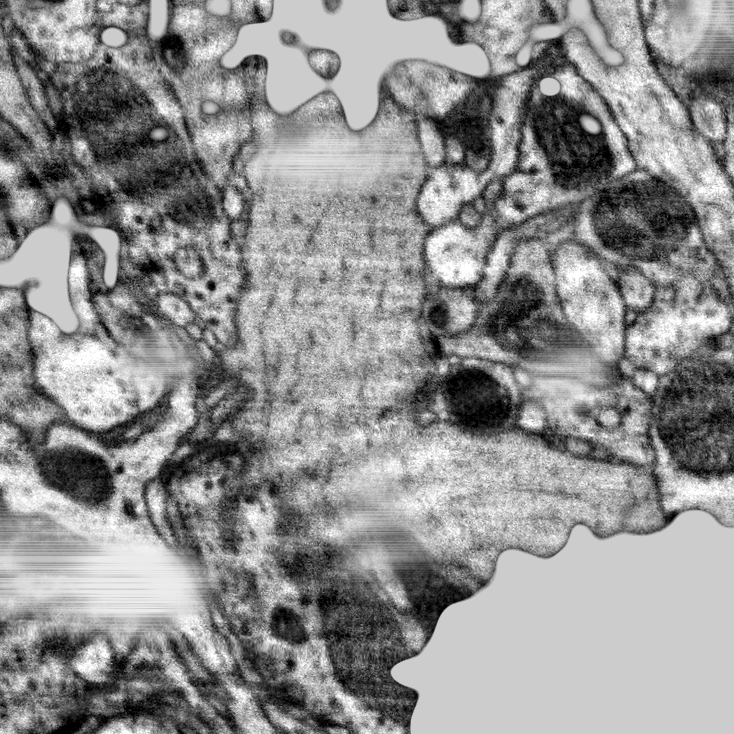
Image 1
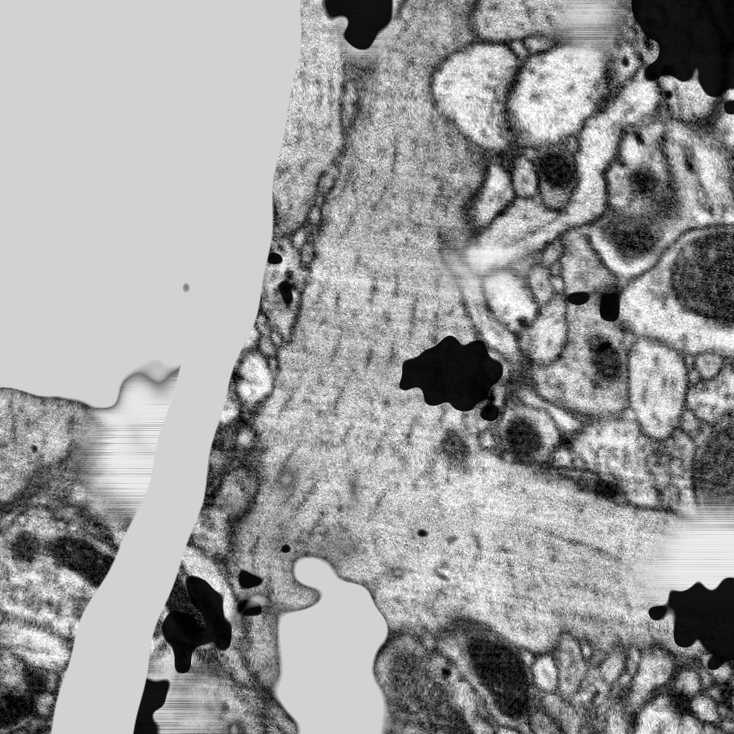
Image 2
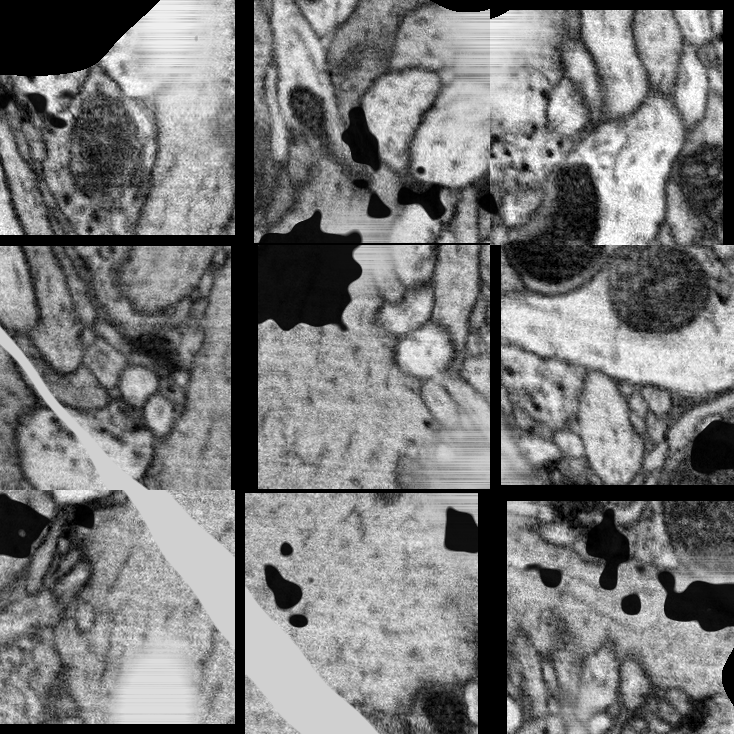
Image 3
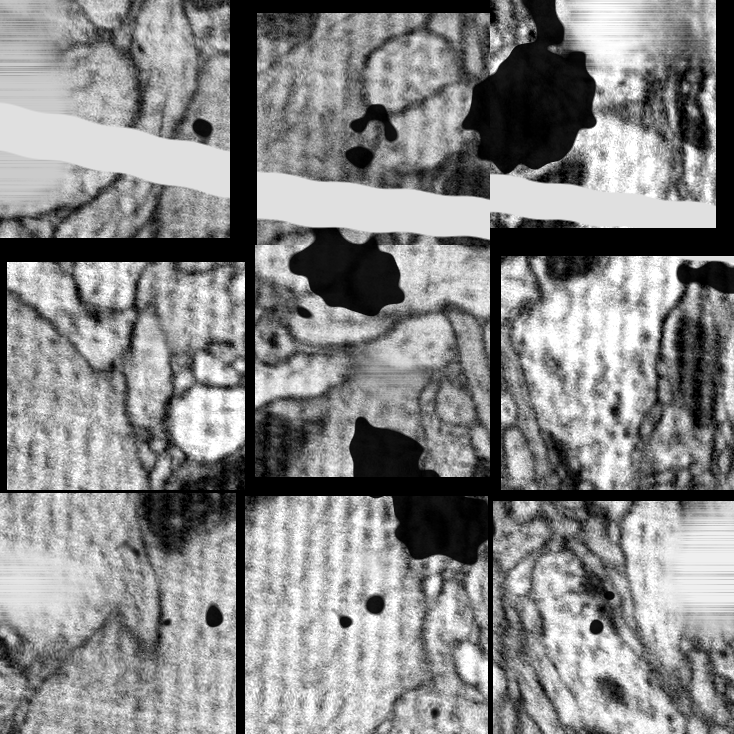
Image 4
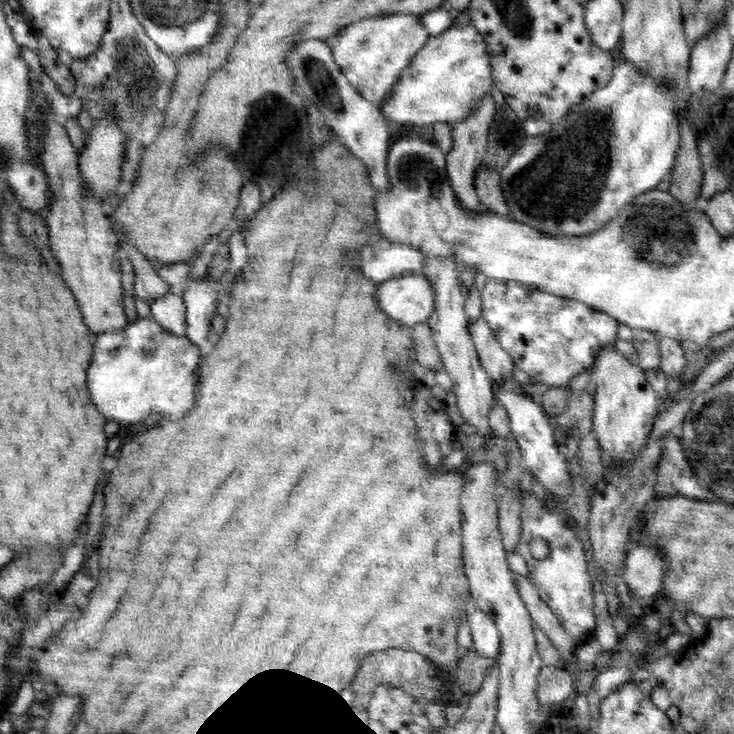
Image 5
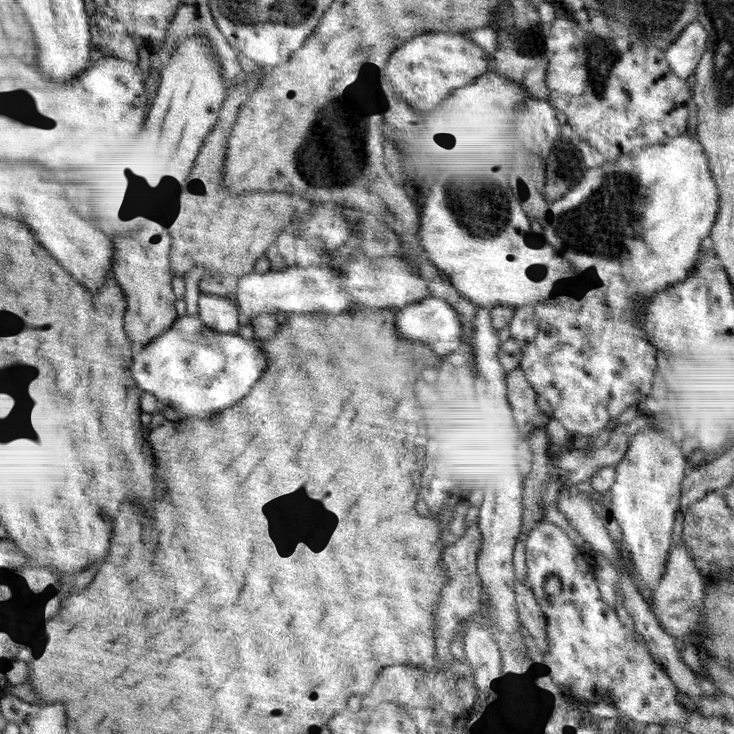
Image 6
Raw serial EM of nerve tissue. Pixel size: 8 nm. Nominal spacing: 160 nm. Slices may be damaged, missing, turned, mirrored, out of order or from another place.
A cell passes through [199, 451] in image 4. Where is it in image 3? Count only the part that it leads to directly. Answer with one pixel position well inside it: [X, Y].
[82, 464]

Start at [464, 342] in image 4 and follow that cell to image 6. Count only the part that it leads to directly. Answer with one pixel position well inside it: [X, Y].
[314, 125]

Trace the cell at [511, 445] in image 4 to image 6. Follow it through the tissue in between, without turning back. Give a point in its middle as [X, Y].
[522, 398]

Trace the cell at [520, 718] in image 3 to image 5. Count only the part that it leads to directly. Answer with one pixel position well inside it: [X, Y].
[486, 637]

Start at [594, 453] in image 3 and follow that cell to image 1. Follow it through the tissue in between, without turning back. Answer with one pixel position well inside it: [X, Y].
[592, 302]

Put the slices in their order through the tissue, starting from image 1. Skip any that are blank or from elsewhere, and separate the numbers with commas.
1, 2, 3, 5, 6, 4

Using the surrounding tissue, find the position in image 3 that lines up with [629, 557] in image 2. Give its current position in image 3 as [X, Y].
[596, 600]

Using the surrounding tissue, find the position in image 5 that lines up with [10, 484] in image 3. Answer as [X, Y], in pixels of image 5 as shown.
[57, 395]

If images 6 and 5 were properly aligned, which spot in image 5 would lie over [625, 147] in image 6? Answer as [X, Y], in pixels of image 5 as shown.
[561, 108]

